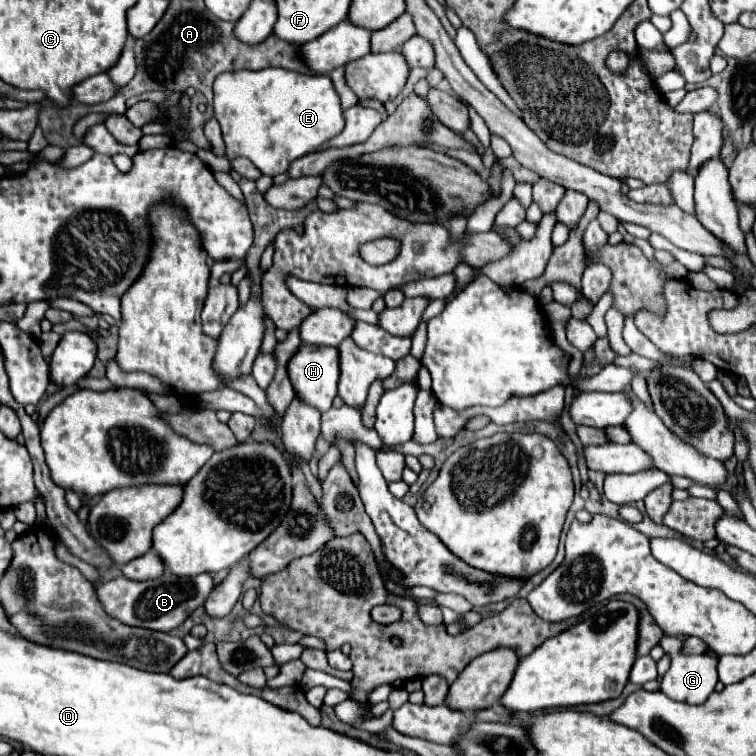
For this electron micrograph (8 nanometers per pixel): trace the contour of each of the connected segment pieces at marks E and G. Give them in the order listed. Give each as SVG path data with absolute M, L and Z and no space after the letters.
M267 67L263 71L233 71L219 75L213 83L213 91L215 91L215 119L219 121L223 131L227 157L229 159L247 157L261 173L271 177L285 173L291 161L307 153L313 153L319 145L339 135L345 127L339 95L329 75L305 75L279 67Z
M666 635L661 639L660 645L664 652L671 657L671 665L661 679L661 691L675 701L683 701L683 703L691 703L691 705L705 703L705 699L713 693L715 683L717 683L717 657L709 655L709 653L703 653L703 655L683 653L683 640L677 637Z

